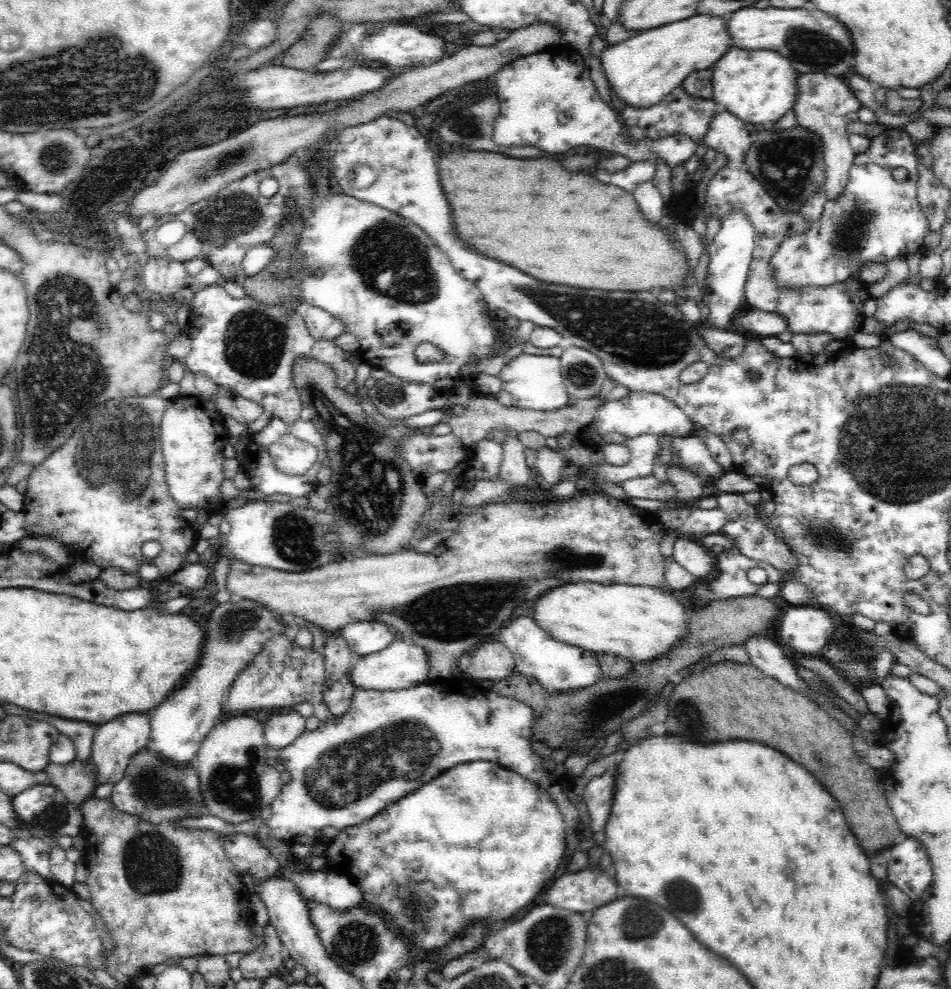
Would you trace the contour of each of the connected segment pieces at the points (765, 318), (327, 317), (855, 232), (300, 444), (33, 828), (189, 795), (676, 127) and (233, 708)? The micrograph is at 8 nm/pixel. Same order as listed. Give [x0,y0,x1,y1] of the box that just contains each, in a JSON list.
[[731,308,786,337],[296,305,344,339],[770,127,933,287],[267,432,317,476],[12,784,83,840],[111,747,208,824],[636,88,723,145],[222,636,332,723]]

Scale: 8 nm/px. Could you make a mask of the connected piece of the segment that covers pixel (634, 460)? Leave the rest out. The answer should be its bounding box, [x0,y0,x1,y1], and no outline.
[592,434,660,484]

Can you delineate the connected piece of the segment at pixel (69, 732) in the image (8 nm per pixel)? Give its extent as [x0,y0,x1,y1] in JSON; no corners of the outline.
[40,714,99,760]

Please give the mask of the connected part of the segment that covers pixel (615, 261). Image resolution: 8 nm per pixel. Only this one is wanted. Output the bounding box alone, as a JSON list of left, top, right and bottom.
[438,151,685,290]

